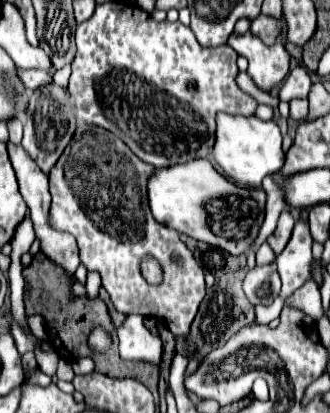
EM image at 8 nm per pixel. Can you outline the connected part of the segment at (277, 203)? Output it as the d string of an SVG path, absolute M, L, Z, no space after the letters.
M268 175L262 183L262 189L266 191L268 195L268 201L266 201L266 219L260 227L260 233L256 237L256 241L252 243L252 249L258 249L268 237L270 237L270 231L276 229L276 221L278 221L278 215L288 207L288 201L284 197L284 189L276 183L274 175Z

